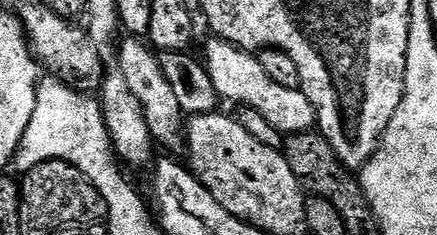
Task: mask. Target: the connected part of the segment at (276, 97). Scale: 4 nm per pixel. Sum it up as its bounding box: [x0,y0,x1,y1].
[202,38,317,134]

